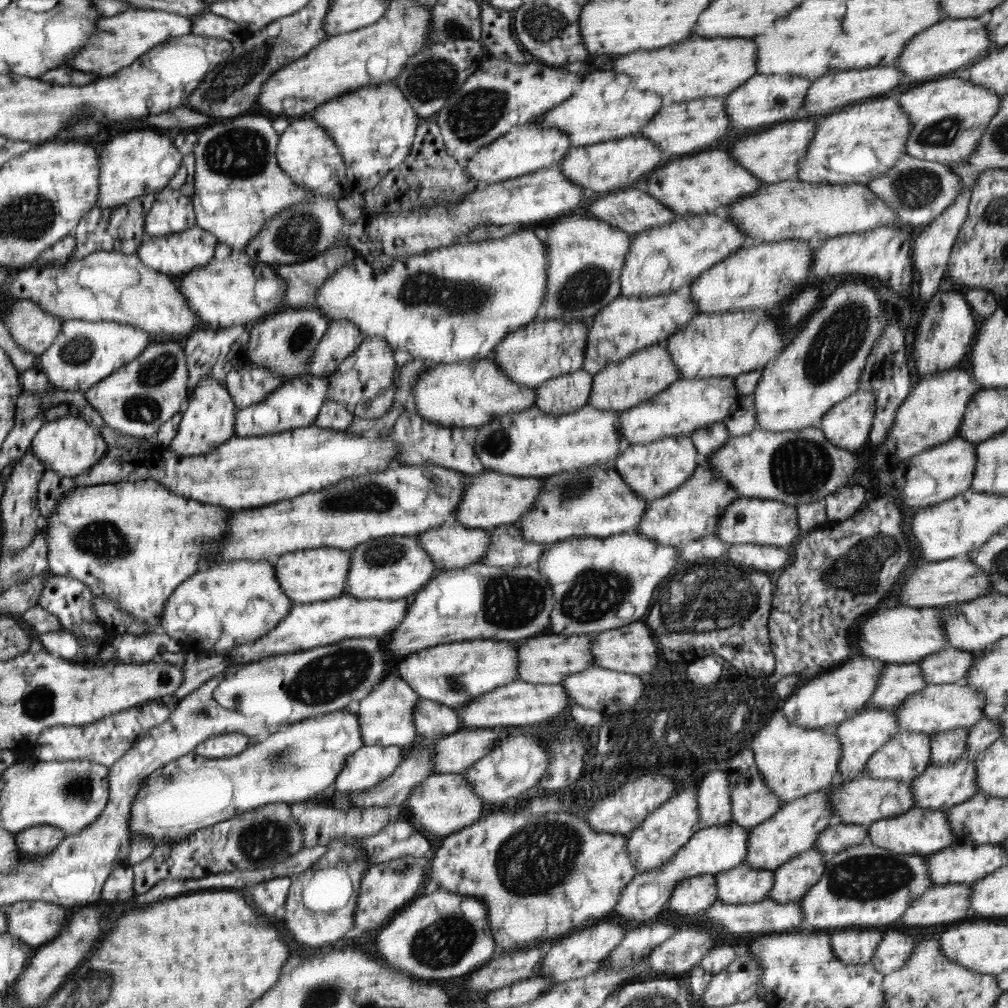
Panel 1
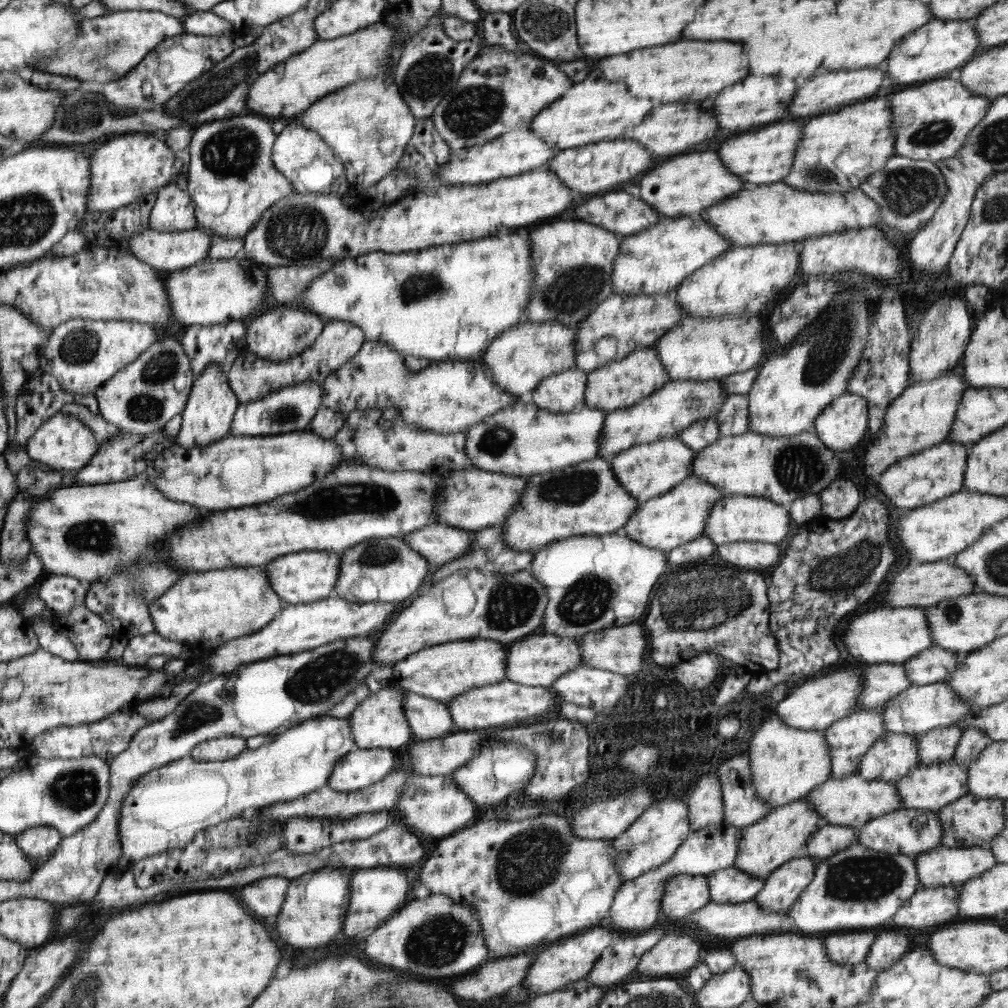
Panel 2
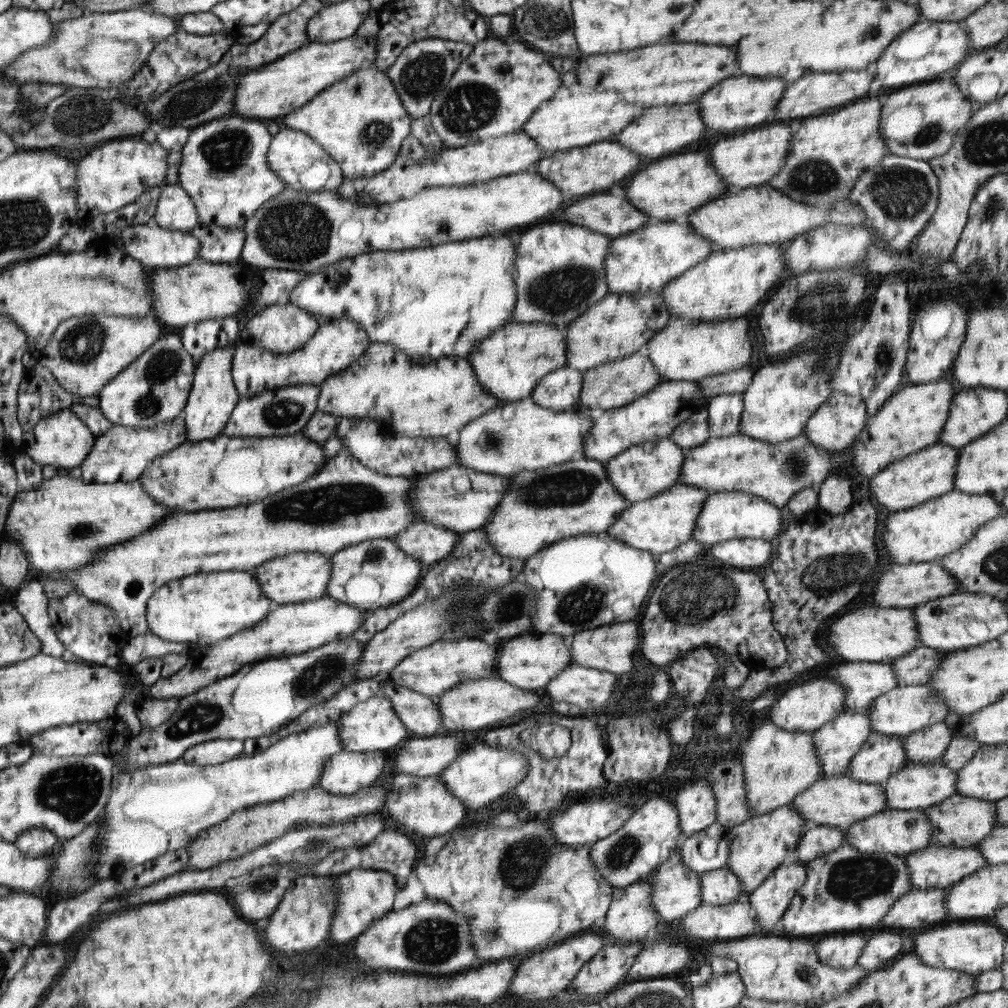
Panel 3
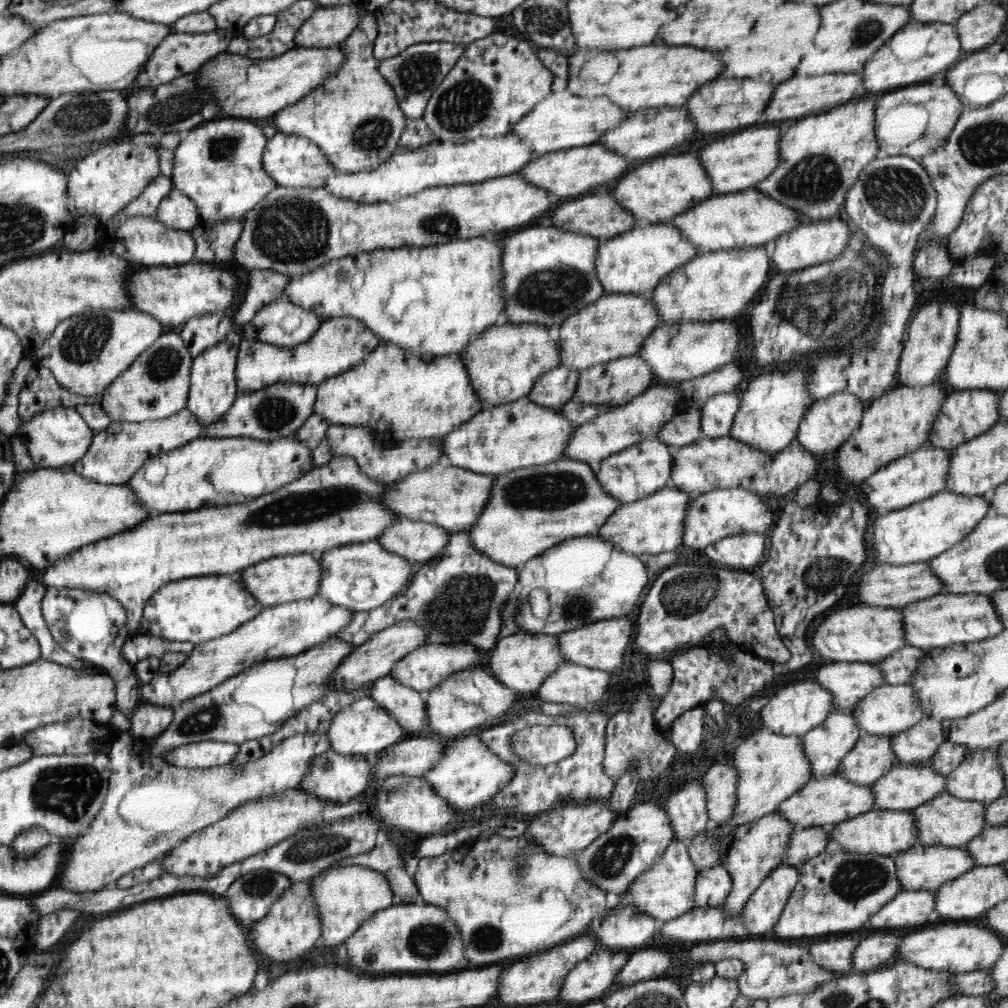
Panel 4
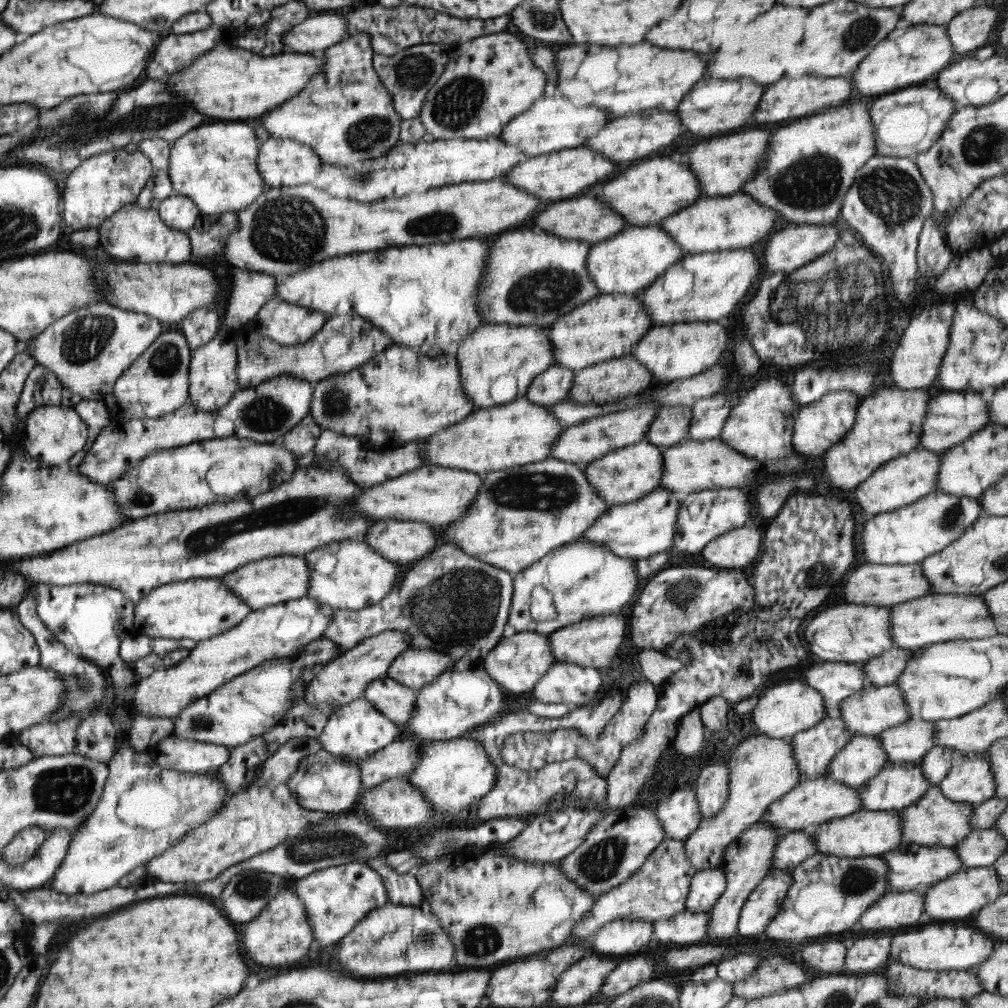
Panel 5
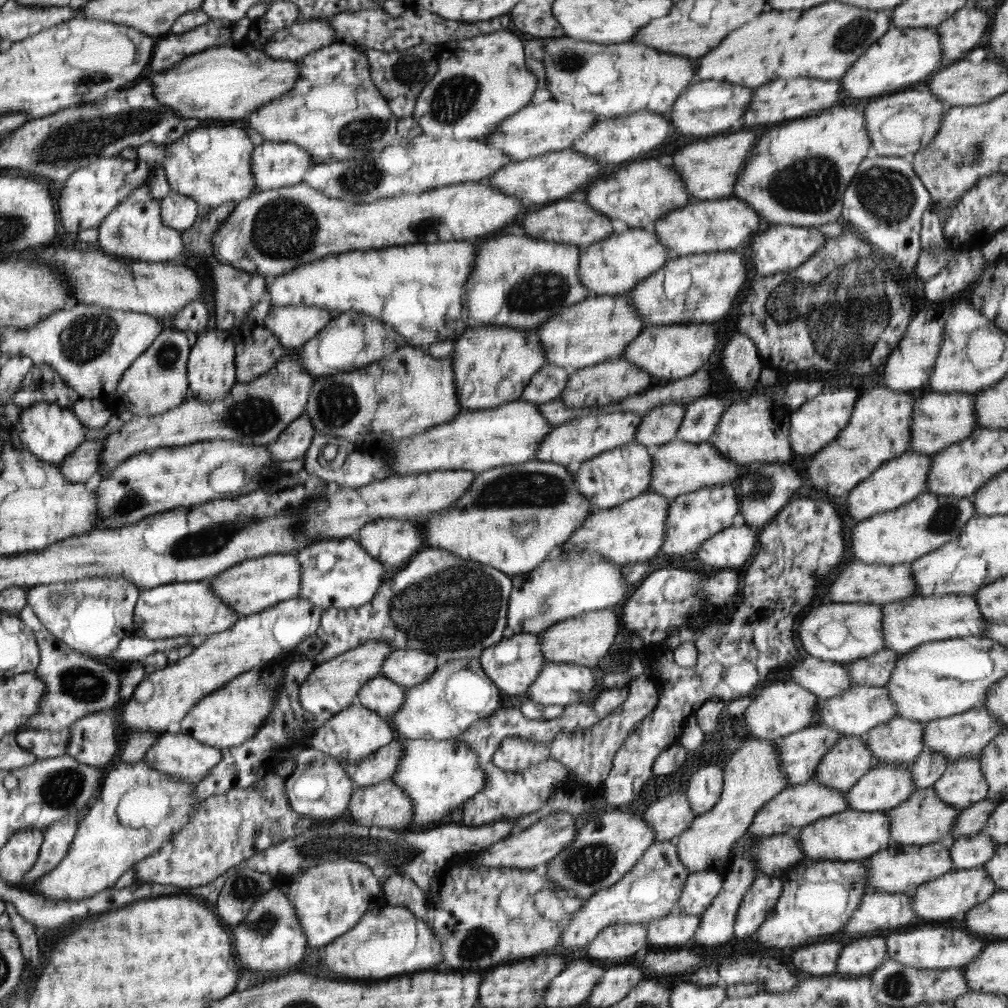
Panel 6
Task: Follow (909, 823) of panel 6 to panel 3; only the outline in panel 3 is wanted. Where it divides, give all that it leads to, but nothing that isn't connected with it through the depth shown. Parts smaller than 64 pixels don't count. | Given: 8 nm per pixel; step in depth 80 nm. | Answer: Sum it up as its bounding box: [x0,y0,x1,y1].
[926,795,999,847]

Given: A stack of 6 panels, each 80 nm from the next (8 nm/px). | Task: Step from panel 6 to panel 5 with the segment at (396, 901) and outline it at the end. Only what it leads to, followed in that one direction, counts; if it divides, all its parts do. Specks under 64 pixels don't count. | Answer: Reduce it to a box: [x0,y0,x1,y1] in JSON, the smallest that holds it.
[365,853,424,908]

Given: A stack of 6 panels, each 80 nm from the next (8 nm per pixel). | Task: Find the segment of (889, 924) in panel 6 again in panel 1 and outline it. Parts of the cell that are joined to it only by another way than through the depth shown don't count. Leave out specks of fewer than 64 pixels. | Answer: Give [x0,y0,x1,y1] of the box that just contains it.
[899,885,973,926]

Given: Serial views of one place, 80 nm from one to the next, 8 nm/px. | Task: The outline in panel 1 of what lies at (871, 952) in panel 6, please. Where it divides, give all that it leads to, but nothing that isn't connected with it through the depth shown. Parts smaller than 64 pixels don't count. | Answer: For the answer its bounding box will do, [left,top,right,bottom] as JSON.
[871,932,914,975]

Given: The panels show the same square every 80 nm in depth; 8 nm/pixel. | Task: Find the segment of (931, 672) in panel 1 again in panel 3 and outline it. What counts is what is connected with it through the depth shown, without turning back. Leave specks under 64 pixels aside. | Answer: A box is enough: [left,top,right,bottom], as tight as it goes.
[892,645,943,686]

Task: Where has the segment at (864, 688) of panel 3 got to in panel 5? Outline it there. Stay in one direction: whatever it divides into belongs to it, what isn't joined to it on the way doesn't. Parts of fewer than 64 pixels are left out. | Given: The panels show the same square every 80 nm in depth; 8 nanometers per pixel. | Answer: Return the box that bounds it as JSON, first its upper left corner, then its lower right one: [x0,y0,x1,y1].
[805,661,869,712]

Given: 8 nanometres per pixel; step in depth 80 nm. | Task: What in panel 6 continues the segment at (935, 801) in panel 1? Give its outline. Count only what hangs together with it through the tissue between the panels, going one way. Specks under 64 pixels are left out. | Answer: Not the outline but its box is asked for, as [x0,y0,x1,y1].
[846,763,916,812]

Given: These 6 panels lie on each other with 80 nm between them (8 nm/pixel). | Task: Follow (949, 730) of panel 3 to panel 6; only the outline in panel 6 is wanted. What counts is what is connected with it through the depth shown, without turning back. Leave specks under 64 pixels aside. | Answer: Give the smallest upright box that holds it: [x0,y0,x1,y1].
[863,716,925,767]

